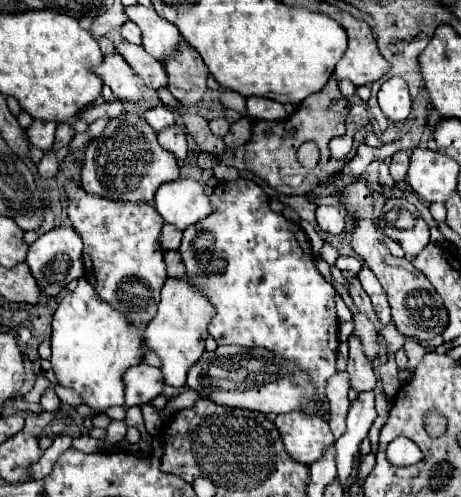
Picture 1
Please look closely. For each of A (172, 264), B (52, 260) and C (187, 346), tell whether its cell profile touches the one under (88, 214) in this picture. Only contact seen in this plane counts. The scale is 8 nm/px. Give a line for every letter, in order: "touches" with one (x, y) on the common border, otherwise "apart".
A: touches (164, 264)
B: touches (82, 247)
C: touches (157, 304)

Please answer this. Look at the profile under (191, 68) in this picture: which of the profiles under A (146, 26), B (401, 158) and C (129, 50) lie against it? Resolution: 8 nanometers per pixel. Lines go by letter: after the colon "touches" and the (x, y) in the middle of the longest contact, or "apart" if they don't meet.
A: touches (174, 53)
B: apart
C: touches (166, 74)

